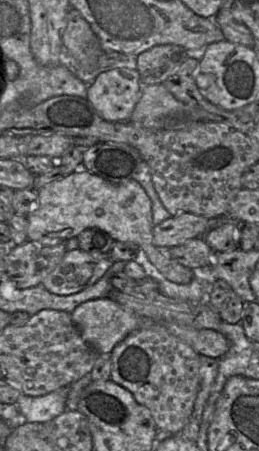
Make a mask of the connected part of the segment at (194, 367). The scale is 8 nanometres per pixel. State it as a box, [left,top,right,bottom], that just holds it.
[110,326,200,434]

